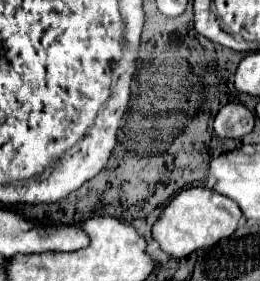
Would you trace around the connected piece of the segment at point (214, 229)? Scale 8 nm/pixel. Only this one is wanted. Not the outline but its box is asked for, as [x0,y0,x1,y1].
[151,186,243,258]

